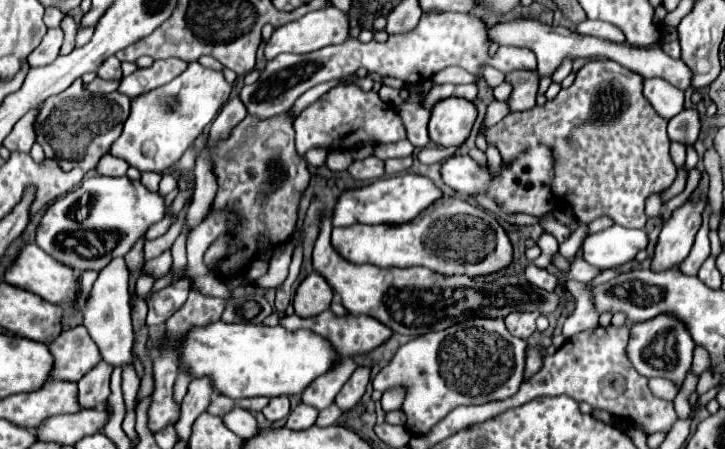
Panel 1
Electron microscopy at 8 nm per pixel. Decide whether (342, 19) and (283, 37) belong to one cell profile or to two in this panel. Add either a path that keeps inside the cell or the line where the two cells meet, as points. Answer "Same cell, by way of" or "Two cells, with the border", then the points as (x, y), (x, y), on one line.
Same cell, by way of (312, 32)

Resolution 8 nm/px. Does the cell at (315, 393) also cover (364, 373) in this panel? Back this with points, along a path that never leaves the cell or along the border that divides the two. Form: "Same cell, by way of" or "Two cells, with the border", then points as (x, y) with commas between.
Two cells, with the border (334, 403), (336, 396), (341, 392), (342, 386), (344, 386), (344, 384), (350, 379), (350, 376), (352, 376), (352, 374), (356, 371), (357, 367)

